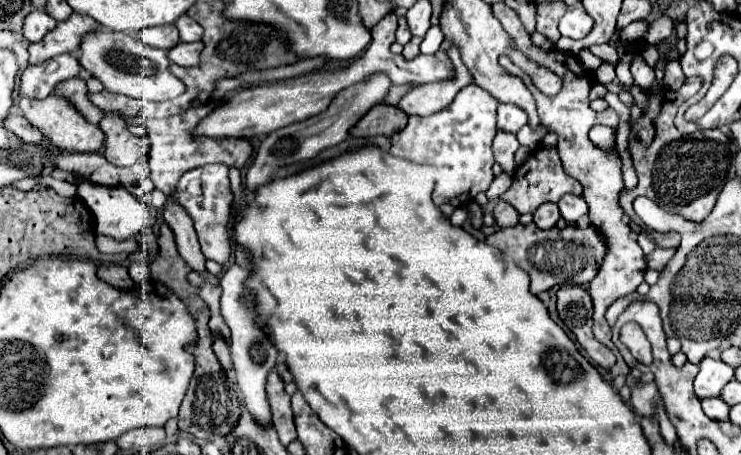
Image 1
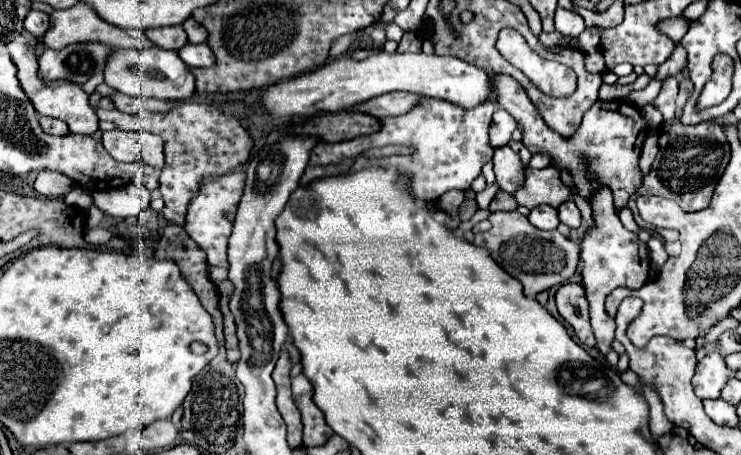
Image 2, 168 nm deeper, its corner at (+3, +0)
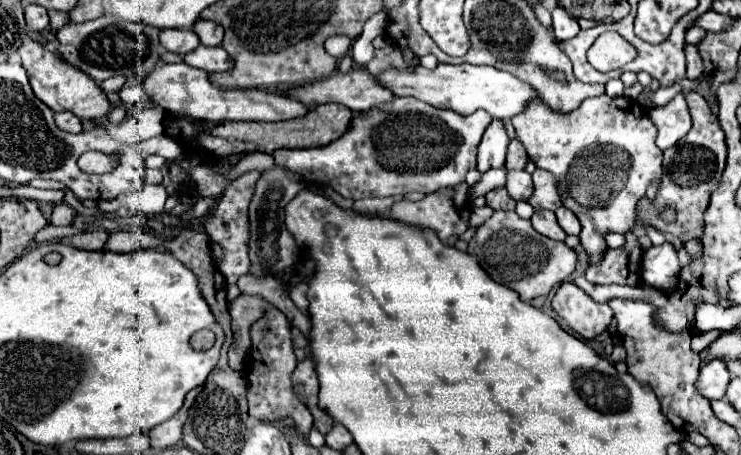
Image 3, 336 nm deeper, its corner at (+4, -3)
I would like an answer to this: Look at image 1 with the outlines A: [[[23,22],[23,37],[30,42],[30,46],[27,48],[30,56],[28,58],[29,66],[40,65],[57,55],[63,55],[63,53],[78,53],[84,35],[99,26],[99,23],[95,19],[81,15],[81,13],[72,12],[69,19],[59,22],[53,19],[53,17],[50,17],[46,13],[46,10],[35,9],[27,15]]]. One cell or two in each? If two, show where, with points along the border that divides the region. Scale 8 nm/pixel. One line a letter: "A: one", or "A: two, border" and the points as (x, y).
A: two, border (59, 22), (40, 40), (30, 44)

